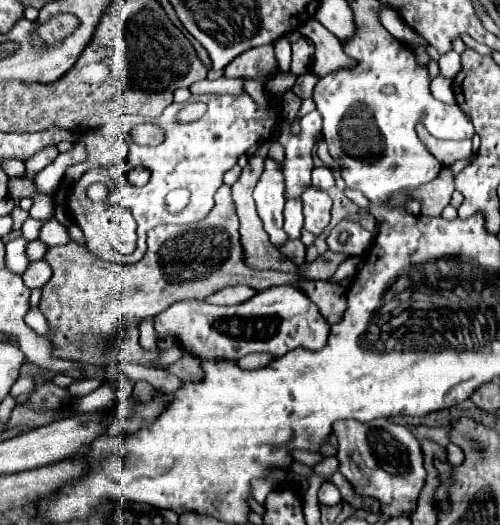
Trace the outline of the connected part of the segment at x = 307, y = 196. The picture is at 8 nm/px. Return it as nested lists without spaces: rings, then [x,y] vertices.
[[[309,187],[303,193],[303,215],[305,215],[305,229],[319,235],[329,225],[329,211],[331,211],[331,197],[327,191]]]

